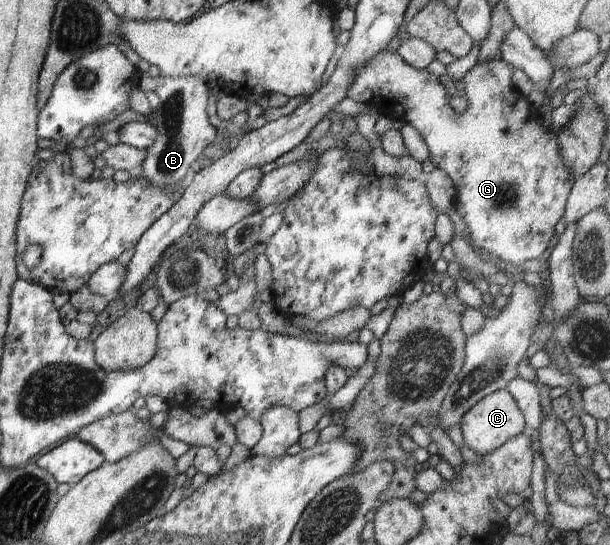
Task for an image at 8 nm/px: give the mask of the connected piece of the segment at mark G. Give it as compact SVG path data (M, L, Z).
M382 51L377 56L373 56L373 60L369 60L369 64L365 64L365 68L361 68L353 80L353 86L347 90L347 97L355 102L364 105L374 105L380 107L382 113L396 117L400 115L401 120L405 123L411 124L419 135L423 138L427 146L433 165L441 168L451 180L453 187L456 191L456 201L454 202L453 209L462 218L463 222L469 228L471 235L471 242L475 248L485 250L491 255L494 261L499 261L502 265L506 265L512 271L517 270L517 266L523 265L531 259L539 259L543 256L545 250L549 247L549 243L553 235L555 235L555 226L563 218L566 208L566 203L569 197L570 189L573 182L576 180L575 176L571 176L569 168L563 164L561 160L561 146L557 142L558 135L553 134L549 128L543 126L541 123L540 114L537 109L529 104L526 98L513 86L512 75L514 68L508 63L501 60L487 60L485 62L478 62L473 66L465 75L462 81L462 88L466 93L468 106L466 111L457 113L449 105L449 95L446 88L439 82L438 77L429 73L426 69L419 70L406 64L397 52Z

